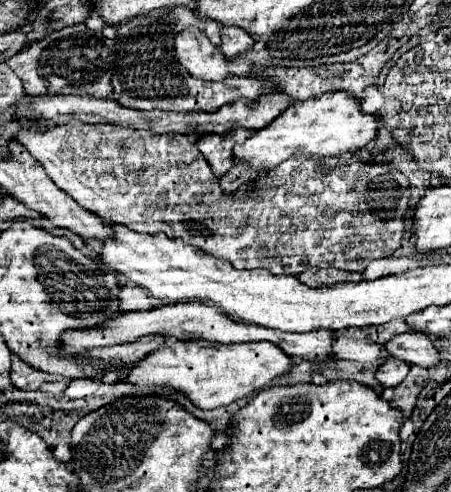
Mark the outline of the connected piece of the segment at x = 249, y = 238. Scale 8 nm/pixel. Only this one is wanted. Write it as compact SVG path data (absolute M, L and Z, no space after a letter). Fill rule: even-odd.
M17 118L17 122L23 126L17 132L17 140L27 148L27 152L45 168L47 176L53 178L53 182L63 188L63 192L67 192L79 206L87 208L89 212L101 216L107 224L123 224L135 232L147 232L147 234L155 234L155 232L165 232L169 238L181 238L185 244L197 246L199 250L215 256L215 258L223 258L229 260L235 268L245 268L245 270L255 270L255 268L265 268L273 274L301 274L303 270L309 268L329 268L335 266L339 270L351 270L351 272L363 272L367 268L367 264L371 260L377 258L385 258L391 256L401 244L401 236L405 232L405 222L411 218L417 200L423 196L423 190L433 186L435 182L431 180L431 176L423 174L419 168L405 174L399 172L395 168L377 164L377 162L365 162L365 160L351 160L351 156L347 154L339 154L333 158L289 158L287 162L281 162L279 166L271 168L269 172L261 174L255 178L255 182L243 184L235 196L225 196L219 188L219 178L211 172L207 160L203 158L203 154L195 148L195 142L187 136L187 134L151 134L151 132L143 132L143 130L131 130L131 128L123 128L123 126L115 126L115 124L53 124L53 122L43 122L43 118L39 120L31 120L31 118ZM231 200L237 200L237 206L225 206Z

